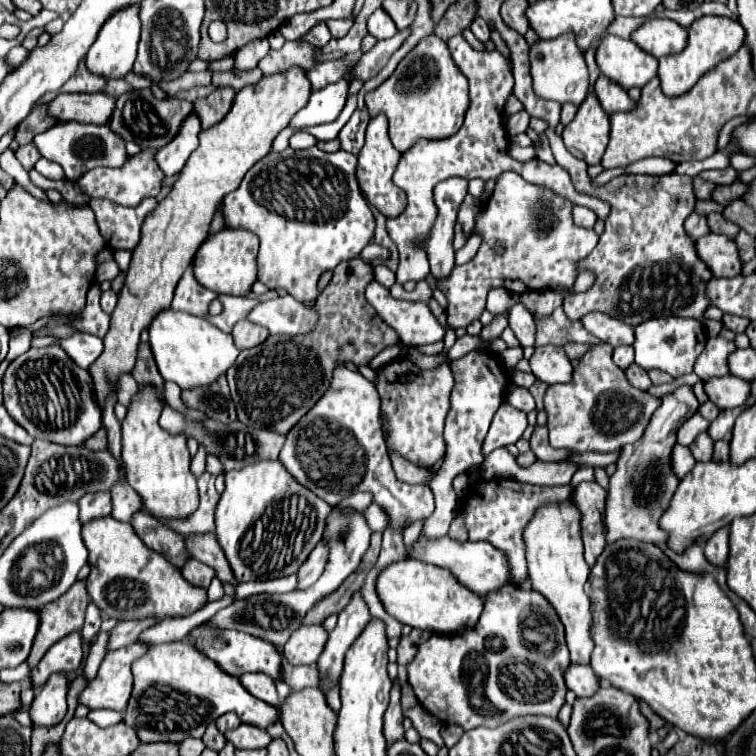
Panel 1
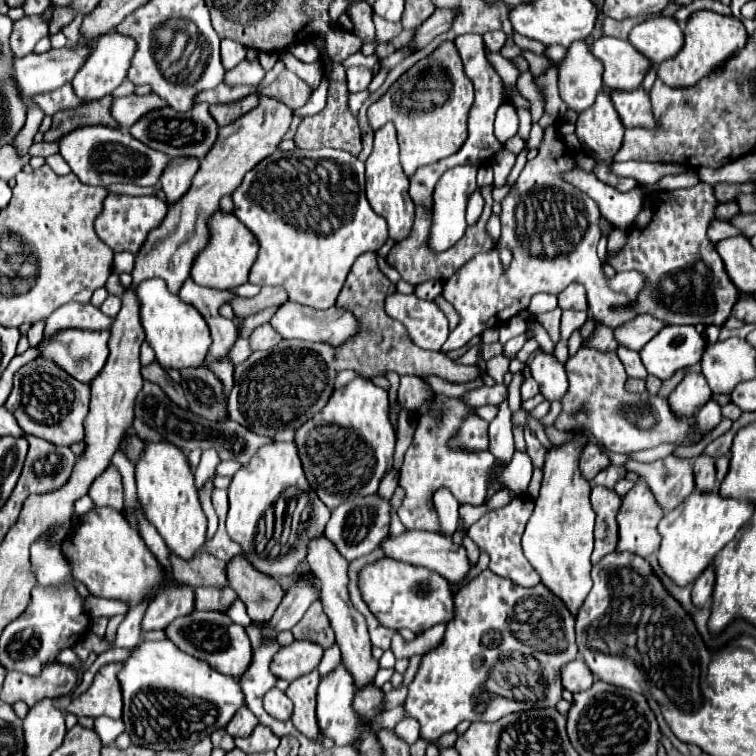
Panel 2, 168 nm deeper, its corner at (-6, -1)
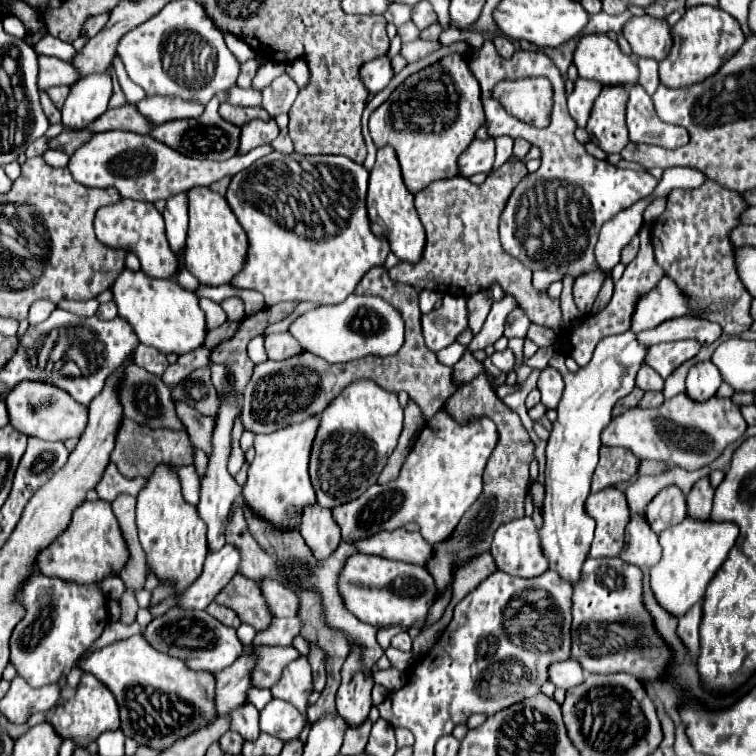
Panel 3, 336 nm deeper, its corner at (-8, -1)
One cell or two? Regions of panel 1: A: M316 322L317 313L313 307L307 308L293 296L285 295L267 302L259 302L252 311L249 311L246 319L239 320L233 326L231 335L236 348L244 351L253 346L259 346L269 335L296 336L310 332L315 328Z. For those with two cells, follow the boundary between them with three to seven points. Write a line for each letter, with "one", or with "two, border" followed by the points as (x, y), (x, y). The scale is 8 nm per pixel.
A: two, border (246, 319), (262, 325), (270, 334)

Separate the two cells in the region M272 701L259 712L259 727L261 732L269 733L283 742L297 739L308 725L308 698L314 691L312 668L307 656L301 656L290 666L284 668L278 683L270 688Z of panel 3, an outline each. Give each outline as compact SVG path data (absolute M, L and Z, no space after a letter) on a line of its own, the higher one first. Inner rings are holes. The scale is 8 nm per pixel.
M301 656L284 668L278 683L270 688L273 698L288 701L308 721L308 698L314 691L312 668L307 656Z
M272 698L259 712L261 732L269 733L283 742L297 739L308 725L308 721L288 701Z

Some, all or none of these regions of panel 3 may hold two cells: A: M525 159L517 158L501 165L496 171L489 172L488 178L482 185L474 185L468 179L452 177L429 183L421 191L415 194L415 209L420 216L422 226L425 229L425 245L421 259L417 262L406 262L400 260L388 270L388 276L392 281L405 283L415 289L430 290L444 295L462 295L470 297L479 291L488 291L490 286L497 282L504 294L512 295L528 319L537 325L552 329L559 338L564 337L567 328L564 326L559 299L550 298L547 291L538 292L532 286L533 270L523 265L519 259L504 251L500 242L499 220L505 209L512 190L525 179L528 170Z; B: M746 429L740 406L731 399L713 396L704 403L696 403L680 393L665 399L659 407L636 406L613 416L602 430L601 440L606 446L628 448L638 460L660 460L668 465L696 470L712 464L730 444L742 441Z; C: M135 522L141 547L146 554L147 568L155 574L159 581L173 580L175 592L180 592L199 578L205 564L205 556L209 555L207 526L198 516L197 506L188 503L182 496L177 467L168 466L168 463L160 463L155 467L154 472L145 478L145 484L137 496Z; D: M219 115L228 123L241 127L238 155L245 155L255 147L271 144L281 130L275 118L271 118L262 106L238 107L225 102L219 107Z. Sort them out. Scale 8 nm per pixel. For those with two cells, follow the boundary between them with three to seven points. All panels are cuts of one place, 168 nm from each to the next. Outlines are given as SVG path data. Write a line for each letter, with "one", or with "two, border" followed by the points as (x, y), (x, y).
A: one
B: one
C: one
D: two, border (270, 118), (252, 118), (240, 126)

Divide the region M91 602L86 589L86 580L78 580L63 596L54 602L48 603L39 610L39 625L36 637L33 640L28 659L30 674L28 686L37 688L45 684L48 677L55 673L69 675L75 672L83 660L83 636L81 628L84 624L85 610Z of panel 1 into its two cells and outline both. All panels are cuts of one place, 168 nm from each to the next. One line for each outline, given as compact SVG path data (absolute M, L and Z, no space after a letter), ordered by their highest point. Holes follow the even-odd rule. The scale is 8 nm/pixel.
M78 580L63 596L39 610L39 625L28 659L30 671L51 646L71 632L81 631L85 610L91 602L86 580Z
M81 631L71 632L56 642L31 670L27 680L28 686L37 688L45 684L48 677L55 673L63 673L67 676L75 672L83 660L83 644L85 642Z

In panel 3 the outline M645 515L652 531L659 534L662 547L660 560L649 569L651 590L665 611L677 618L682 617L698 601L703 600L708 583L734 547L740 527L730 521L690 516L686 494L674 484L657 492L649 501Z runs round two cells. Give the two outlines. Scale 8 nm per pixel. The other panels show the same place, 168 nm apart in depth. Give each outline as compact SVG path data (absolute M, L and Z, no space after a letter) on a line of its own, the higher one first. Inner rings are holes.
M674 484L662 488L649 501L645 515L656 534L681 523L689 515L686 494Z
M690 515L681 523L661 531L661 558L649 569L649 583L658 604L679 618L698 601L703 600L708 583L727 559L728 552L734 547L739 535L740 527L736 526L736 523L714 521L709 518L698 519Z

